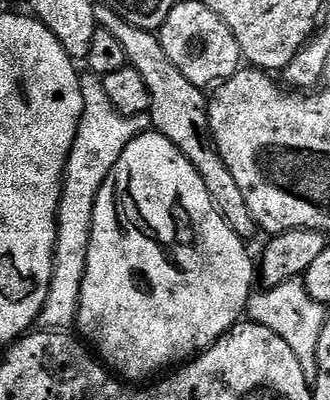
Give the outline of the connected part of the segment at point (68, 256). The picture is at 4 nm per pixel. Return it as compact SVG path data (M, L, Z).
M86 71L81 76L81 93L83 94L83 114L75 134L75 142L71 146L71 154L67 158L65 180L61 184L61 201L57 211L57 241L55 242L55 254L53 255L53 277L47 294L47 302L43 306L39 321L40 327L50 332L63 332L76 325L77 315L79 314L79 298L83 290L83 274L87 270L87 250L91 242L93 211L103 182L107 182L111 170L115 170L115 162L119 162L119 154L123 154L123 150L127 150L127 146L131 142L135 142L135 138L139 138L153 128L153 120L148 112L138 116L119 114L111 106L107 94L103 91L102 77L91 71Z

